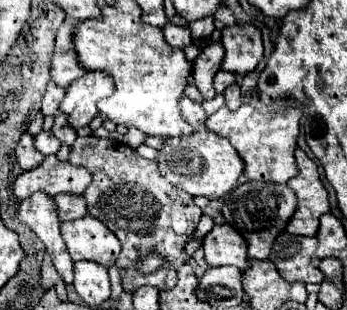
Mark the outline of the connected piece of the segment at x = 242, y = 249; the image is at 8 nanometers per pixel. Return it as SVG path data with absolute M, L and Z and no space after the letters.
M213 225L213 229L205 235L203 239L203 251L205 251L205 261L211 267L221 267L221 265L233 265L241 271L249 267L247 259L247 243L237 229L231 225Z

